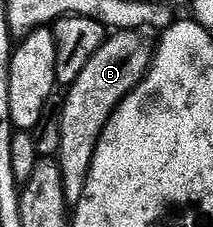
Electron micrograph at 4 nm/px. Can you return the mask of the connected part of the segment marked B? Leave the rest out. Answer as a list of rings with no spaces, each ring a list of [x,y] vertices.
[[[120,30],[112,33],[104,41],[103,45],[95,51],[93,58],[86,63],[79,77],[66,89],[67,97],[62,97],[61,146],[57,153],[57,159],[68,205],[74,206],[78,204],[79,199],[83,196],[83,191],[89,178],[89,170],[93,166],[93,158],[99,145],[99,139],[105,130],[105,126],[111,121],[111,115],[119,109],[121,101],[138,84],[143,83],[143,79],[151,67],[151,61],[154,59],[154,49],[143,35],[145,34],[136,30]]]

